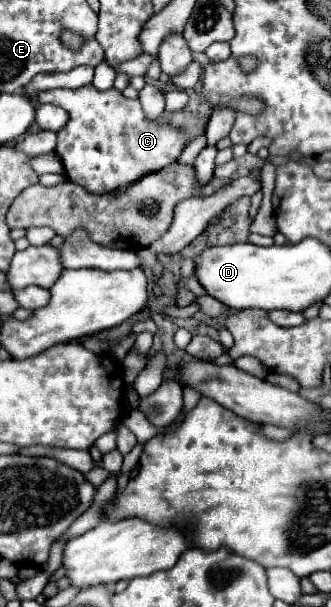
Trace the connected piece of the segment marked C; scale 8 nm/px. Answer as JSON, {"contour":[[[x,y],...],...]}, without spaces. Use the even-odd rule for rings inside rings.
{"contour":[[[84,85],[78,89],[50,89],[46,93],[40,93],[40,103],[54,103],[62,107],[68,113],[68,123],[56,131],[58,143],[56,143],[56,155],[62,159],[64,171],[72,183],[82,185],[86,191],[102,195],[108,191],[114,191],[116,187],[122,187],[140,175],[154,173],[170,163],[174,163],[184,145],[188,143],[190,137],[204,133],[206,127],[206,117],[198,113],[188,113],[188,111],[176,111],[176,113],[164,113],[156,121],[146,121],[140,101],[136,99],[126,99],[120,91],[108,89],[100,91],[94,85]]]}

